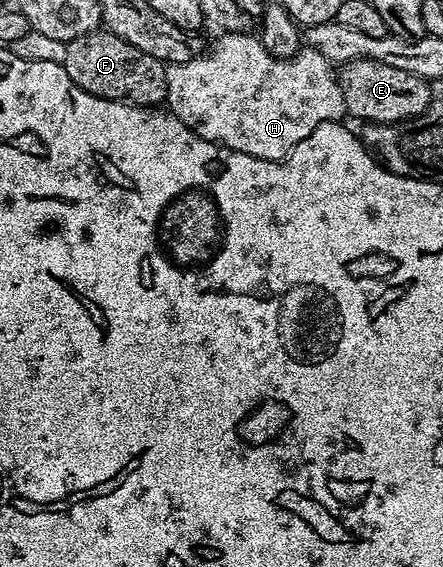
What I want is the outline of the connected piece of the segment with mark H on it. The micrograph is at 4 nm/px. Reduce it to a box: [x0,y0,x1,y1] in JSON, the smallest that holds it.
[166,33,346,162]

